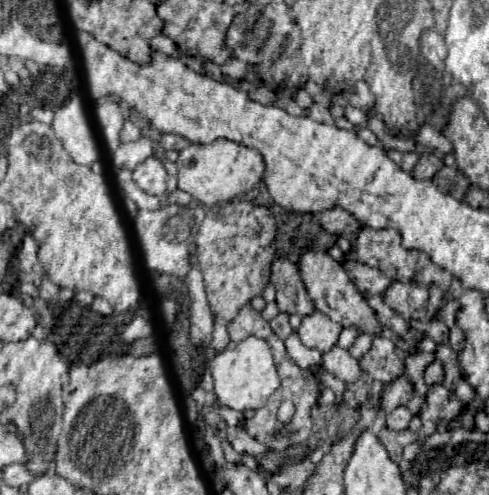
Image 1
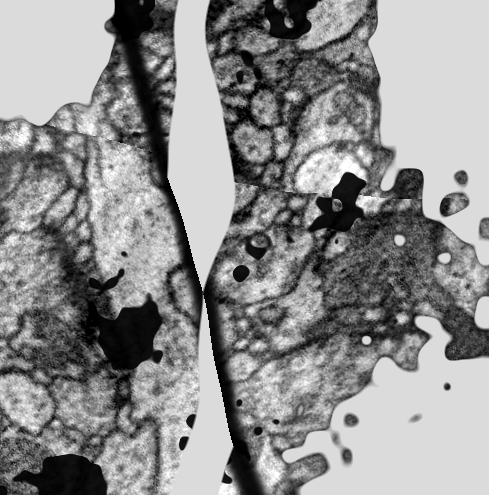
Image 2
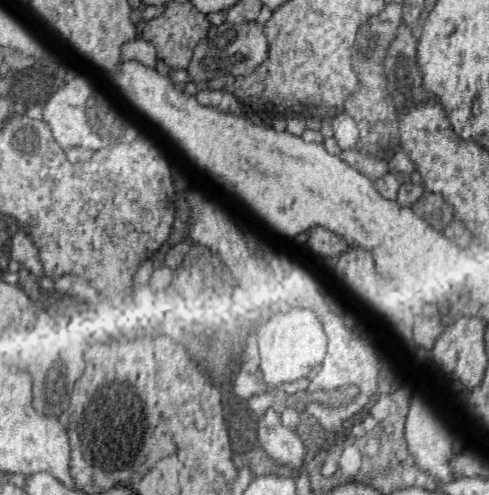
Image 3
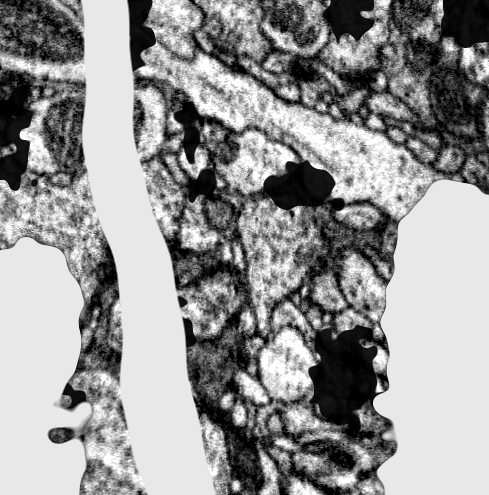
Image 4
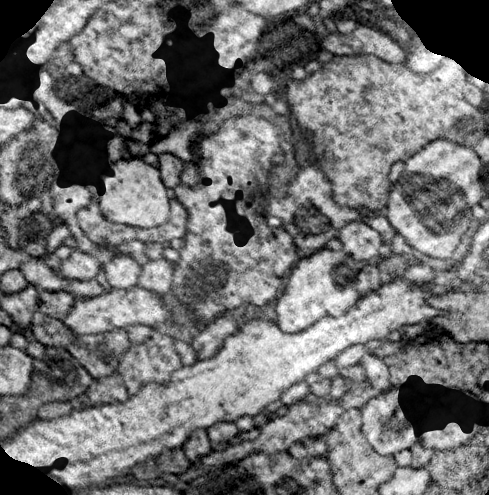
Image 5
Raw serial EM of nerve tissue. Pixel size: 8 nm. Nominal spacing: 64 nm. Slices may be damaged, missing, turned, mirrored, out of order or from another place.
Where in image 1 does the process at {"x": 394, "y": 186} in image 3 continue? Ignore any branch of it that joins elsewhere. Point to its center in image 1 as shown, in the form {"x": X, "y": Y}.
{"x": 407, "y": 162}

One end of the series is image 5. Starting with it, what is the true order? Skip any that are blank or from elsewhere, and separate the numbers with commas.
5, 4, 1, 2, 3

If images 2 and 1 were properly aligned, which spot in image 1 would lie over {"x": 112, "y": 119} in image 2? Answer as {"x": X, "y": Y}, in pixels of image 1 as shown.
{"x": 387, "y": 228}

